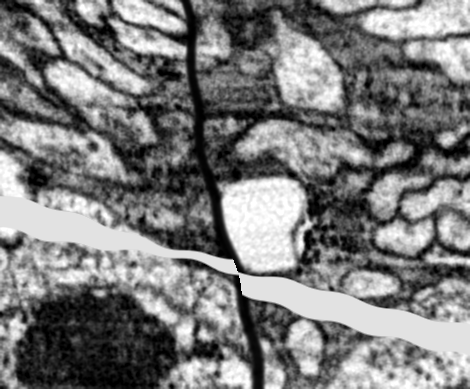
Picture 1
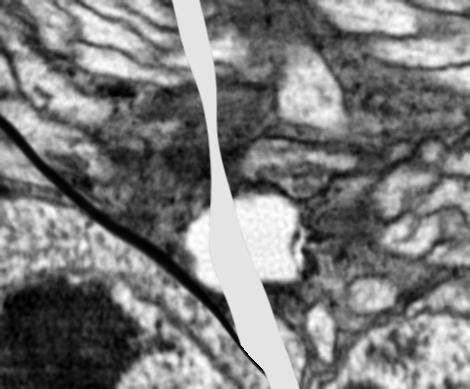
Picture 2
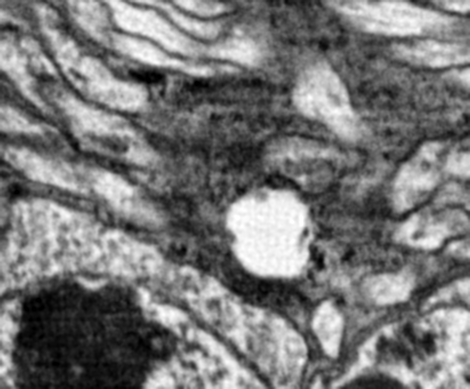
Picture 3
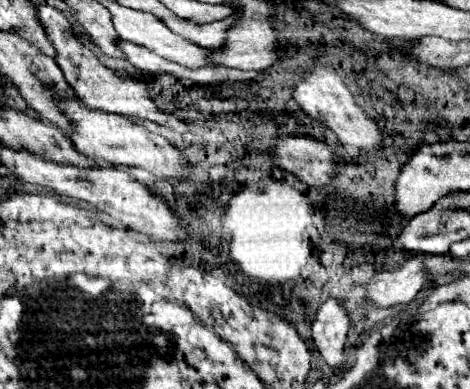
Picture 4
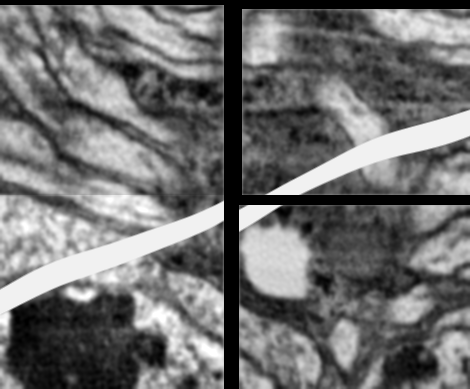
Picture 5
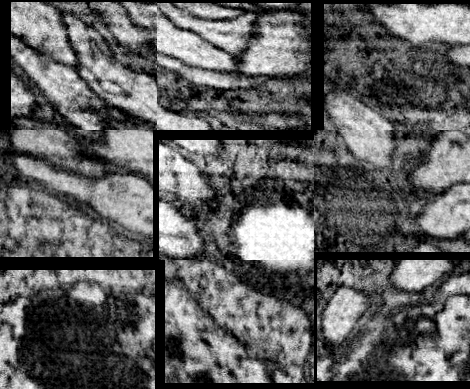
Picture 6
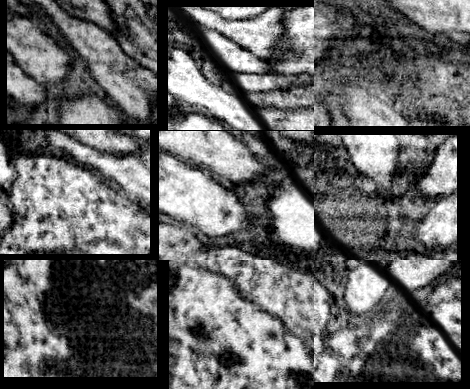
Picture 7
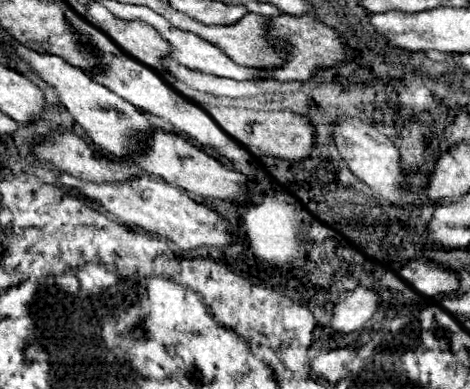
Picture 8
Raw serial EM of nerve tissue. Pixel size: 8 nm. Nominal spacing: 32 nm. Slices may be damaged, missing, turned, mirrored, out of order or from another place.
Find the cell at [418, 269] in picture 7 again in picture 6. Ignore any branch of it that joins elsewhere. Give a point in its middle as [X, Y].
[419, 271]

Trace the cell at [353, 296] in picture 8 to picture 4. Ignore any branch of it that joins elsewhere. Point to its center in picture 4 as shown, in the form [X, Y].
[331, 329]

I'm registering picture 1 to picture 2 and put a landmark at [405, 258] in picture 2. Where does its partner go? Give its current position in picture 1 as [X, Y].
[406, 255]

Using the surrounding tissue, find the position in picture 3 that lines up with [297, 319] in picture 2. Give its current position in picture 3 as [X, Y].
[299, 317]

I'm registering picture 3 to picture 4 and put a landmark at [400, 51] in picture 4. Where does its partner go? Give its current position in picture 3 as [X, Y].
[397, 53]

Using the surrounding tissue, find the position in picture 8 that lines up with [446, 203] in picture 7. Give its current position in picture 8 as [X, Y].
[445, 208]

